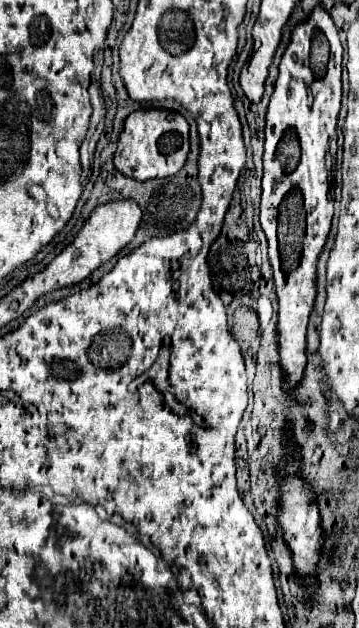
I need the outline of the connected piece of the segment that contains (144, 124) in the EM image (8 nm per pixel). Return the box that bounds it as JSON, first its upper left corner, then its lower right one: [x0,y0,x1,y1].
[115,108,189,180]

